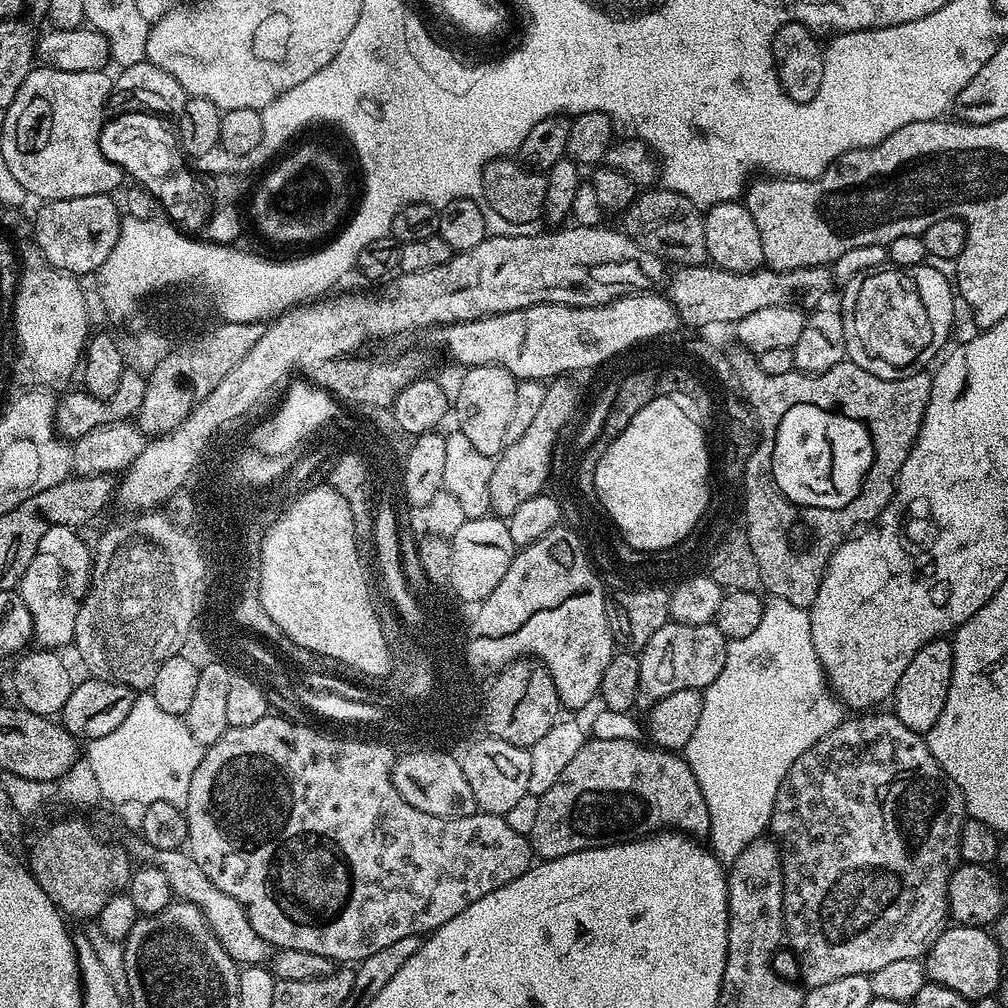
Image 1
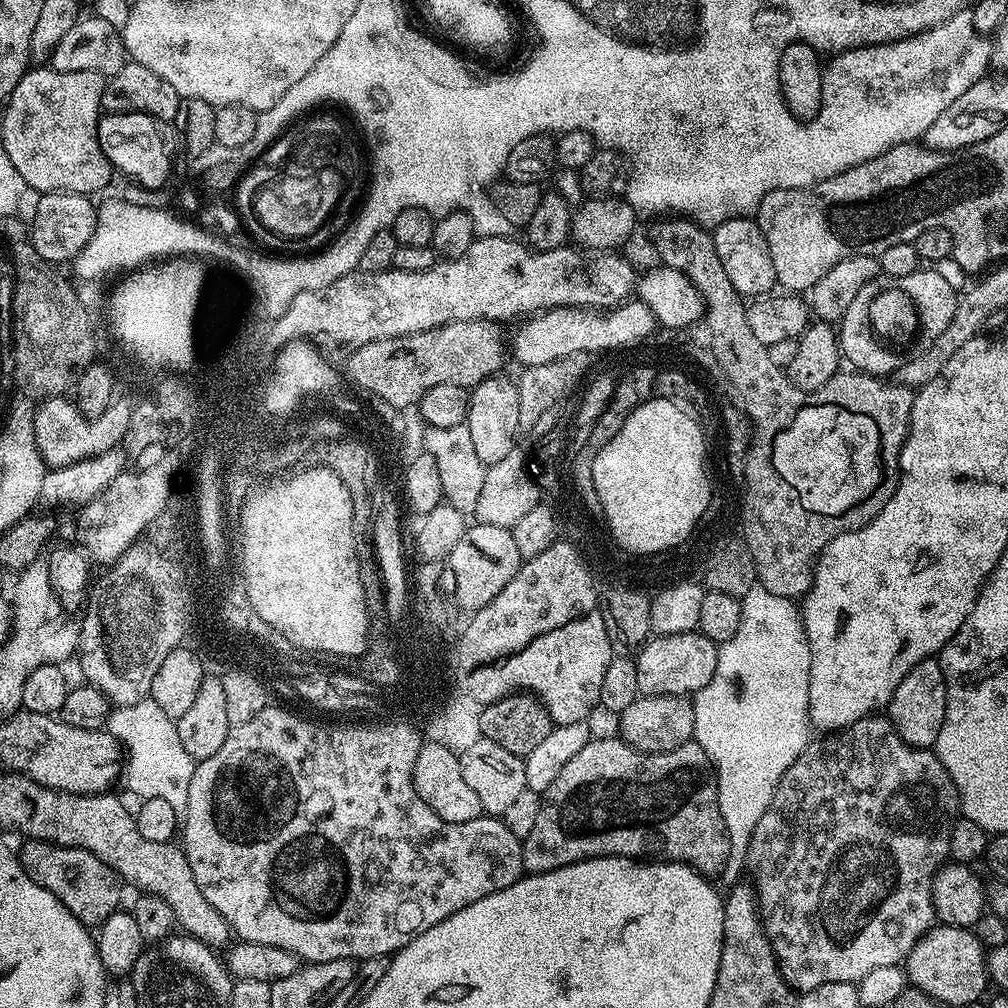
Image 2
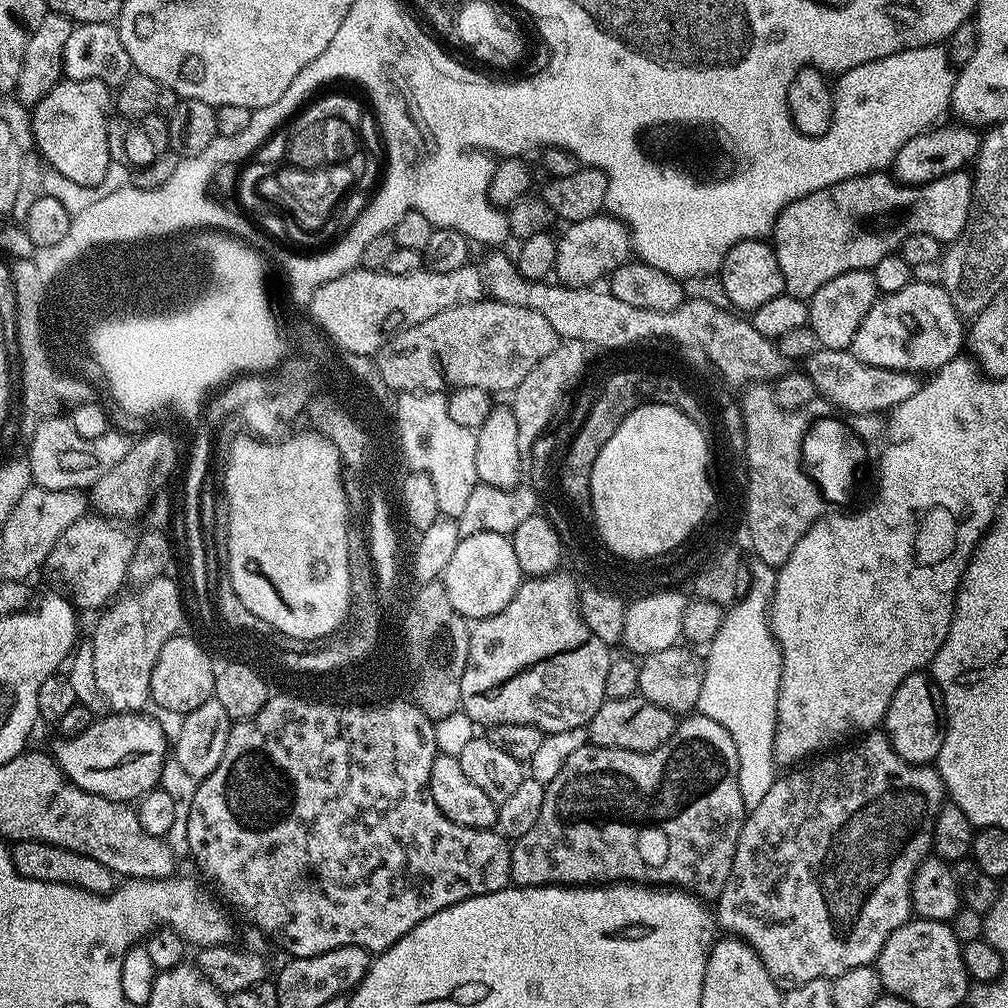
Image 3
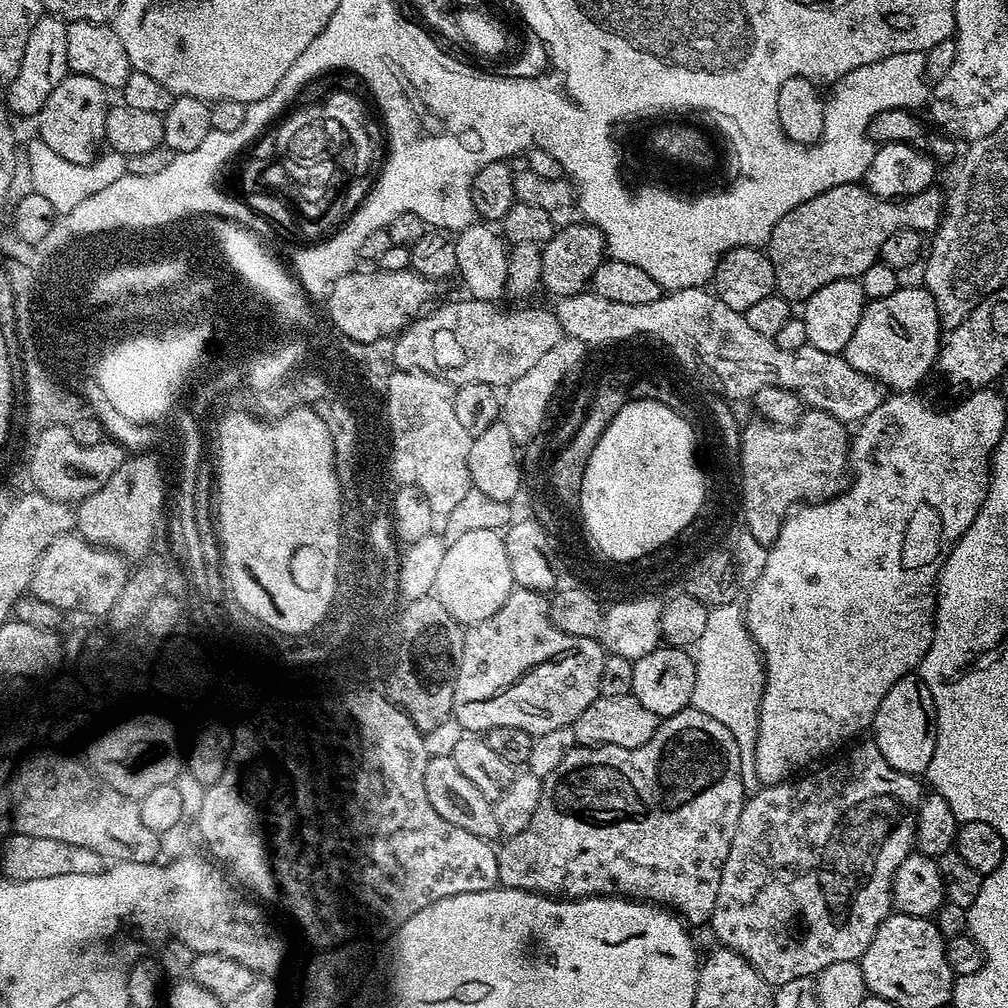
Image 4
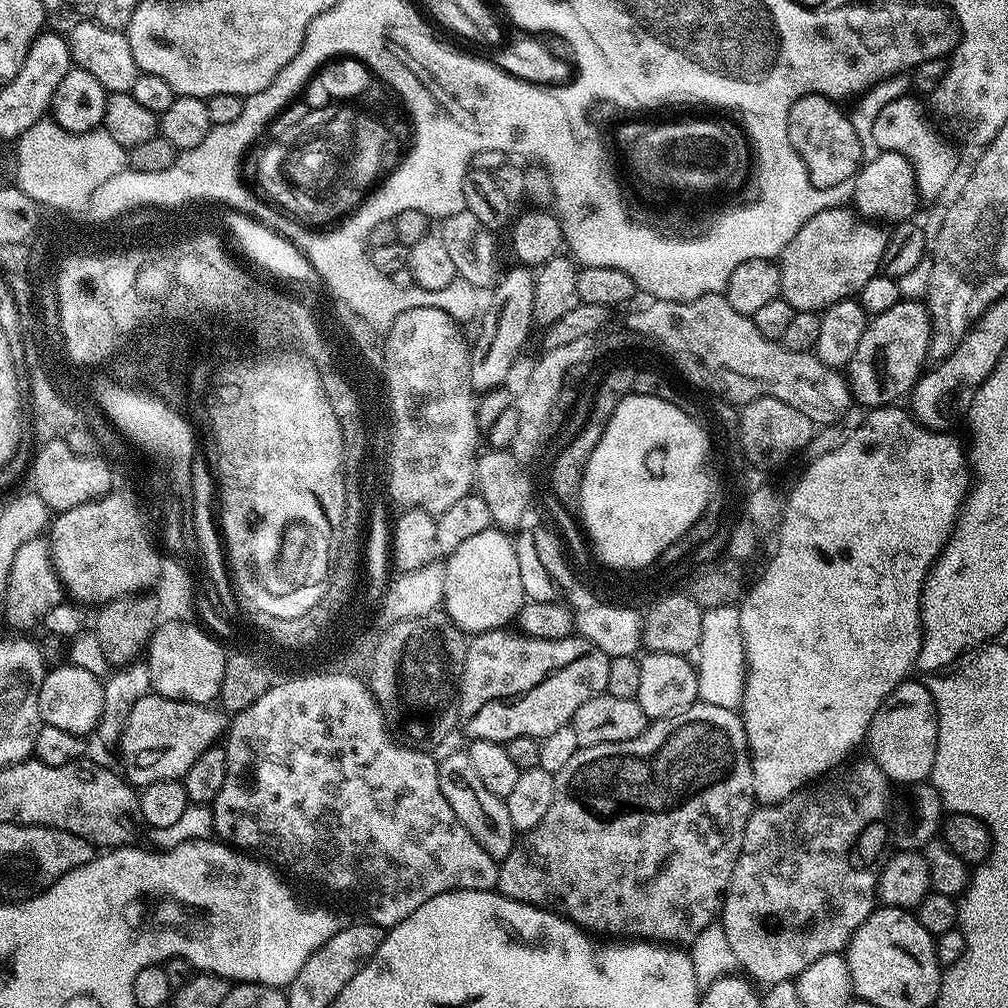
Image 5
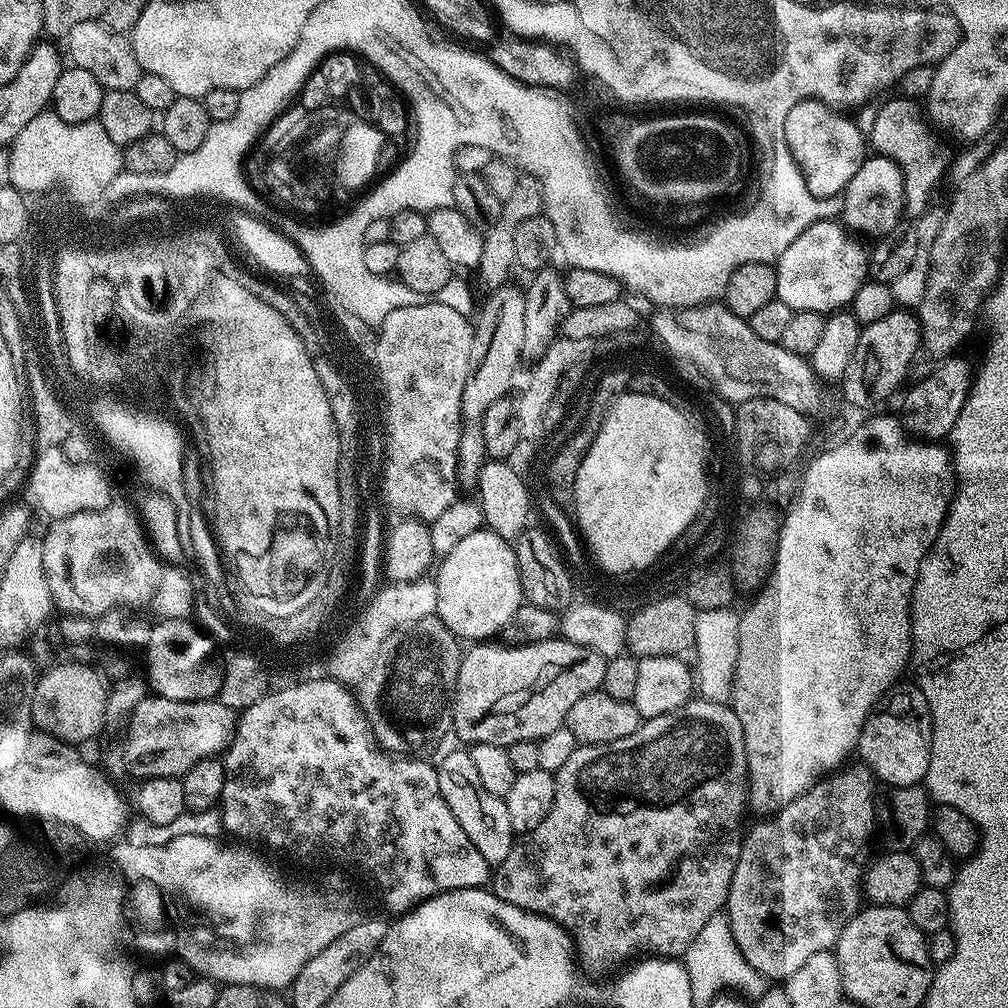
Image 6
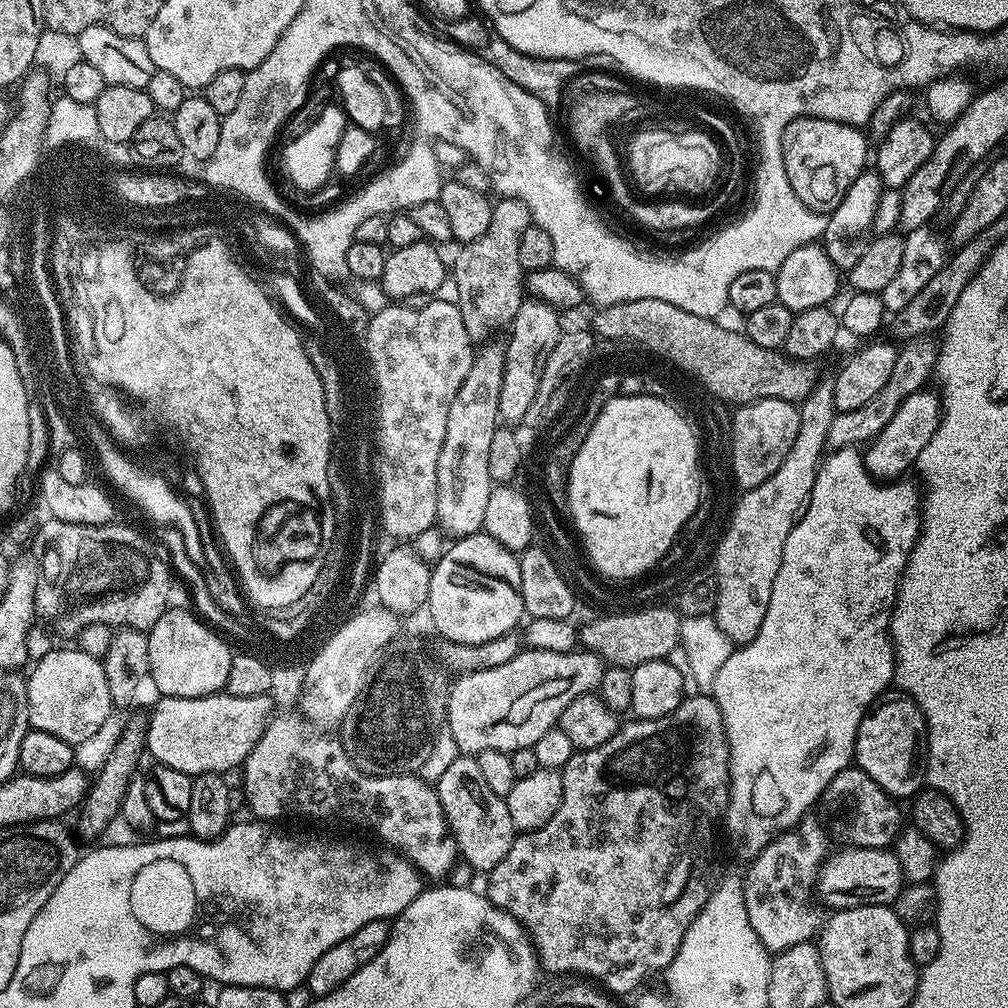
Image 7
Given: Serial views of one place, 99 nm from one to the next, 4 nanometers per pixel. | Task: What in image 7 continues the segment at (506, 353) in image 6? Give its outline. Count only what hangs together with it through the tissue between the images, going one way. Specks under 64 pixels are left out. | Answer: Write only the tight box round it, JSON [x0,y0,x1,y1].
[436,338,506,538]

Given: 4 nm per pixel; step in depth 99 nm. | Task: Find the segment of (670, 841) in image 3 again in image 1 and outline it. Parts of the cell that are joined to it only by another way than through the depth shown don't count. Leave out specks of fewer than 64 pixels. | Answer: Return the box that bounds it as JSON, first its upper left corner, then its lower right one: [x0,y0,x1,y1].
[530,739,712,861]

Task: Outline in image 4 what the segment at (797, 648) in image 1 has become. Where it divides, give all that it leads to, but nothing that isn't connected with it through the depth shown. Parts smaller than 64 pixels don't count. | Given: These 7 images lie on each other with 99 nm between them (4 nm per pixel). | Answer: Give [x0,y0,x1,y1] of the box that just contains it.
[691,603,766,778]

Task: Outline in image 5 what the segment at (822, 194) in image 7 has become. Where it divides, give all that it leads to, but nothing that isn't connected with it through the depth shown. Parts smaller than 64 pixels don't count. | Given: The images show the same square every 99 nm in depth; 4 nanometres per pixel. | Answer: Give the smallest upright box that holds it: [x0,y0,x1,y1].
[789,94,858,186]

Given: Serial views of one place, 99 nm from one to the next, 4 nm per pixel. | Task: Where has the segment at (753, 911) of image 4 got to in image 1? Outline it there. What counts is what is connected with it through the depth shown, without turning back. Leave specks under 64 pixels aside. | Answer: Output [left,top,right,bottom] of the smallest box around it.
[770,710,966,988]

